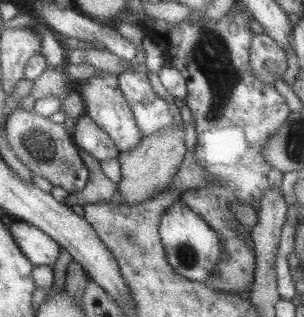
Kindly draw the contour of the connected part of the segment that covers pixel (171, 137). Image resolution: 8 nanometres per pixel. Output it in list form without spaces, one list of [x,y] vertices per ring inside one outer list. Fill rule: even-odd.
[[[185,124],[174,125],[169,131],[161,131],[157,134],[144,137],[141,142],[129,152],[118,153],[121,165],[121,180],[118,182],[118,192],[122,198],[122,204],[133,206],[141,204],[154,197],[160,188],[169,185],[172,178],[179,170],[183,162],[187,148],[185,147]]]

